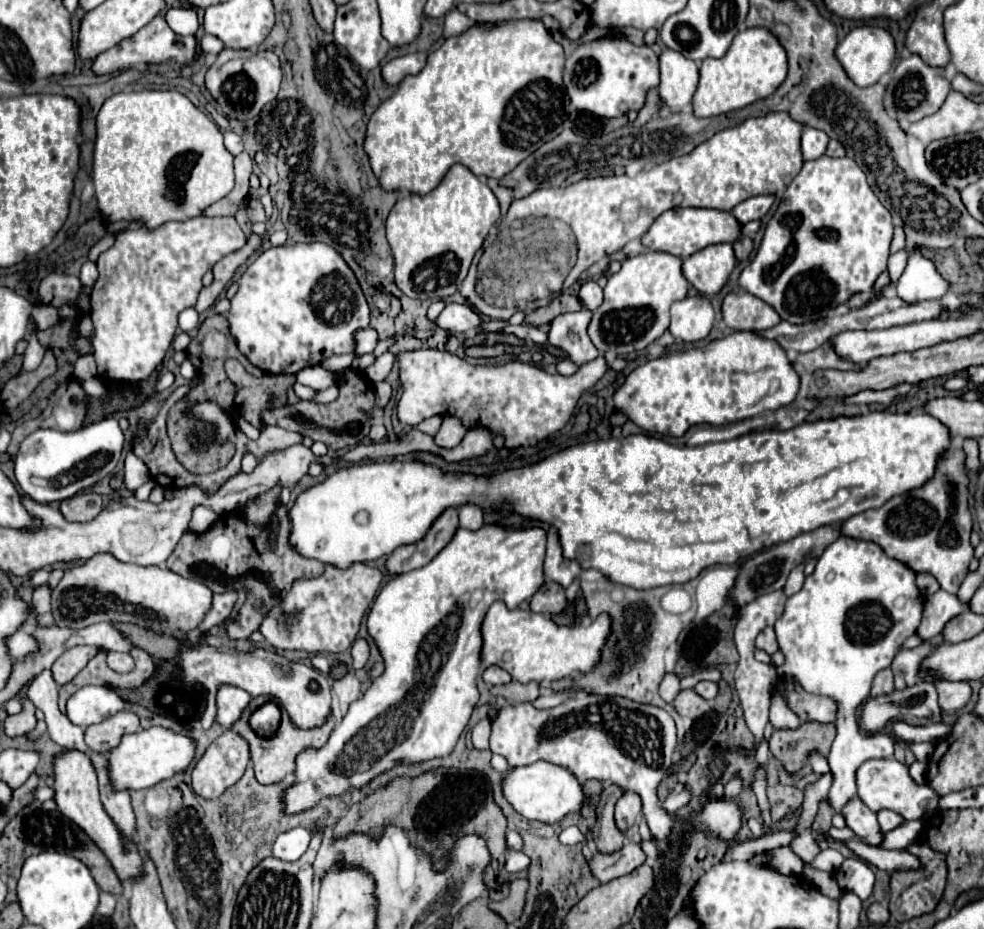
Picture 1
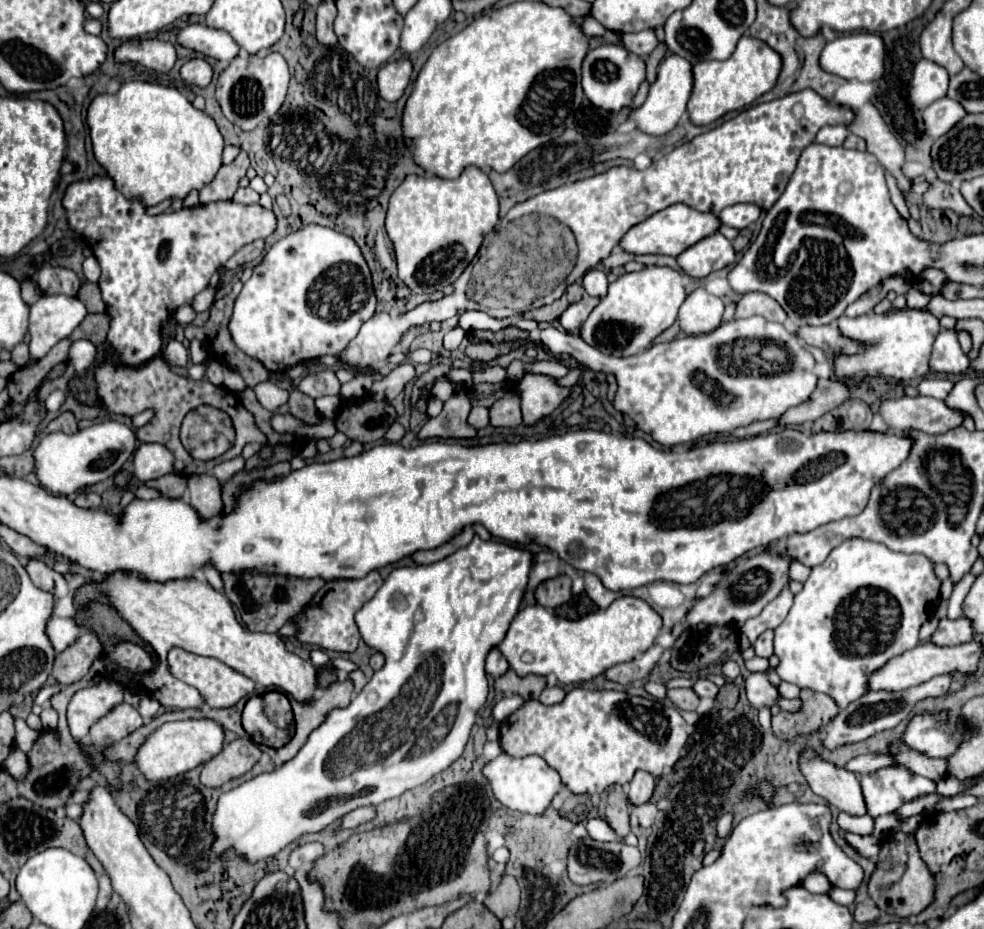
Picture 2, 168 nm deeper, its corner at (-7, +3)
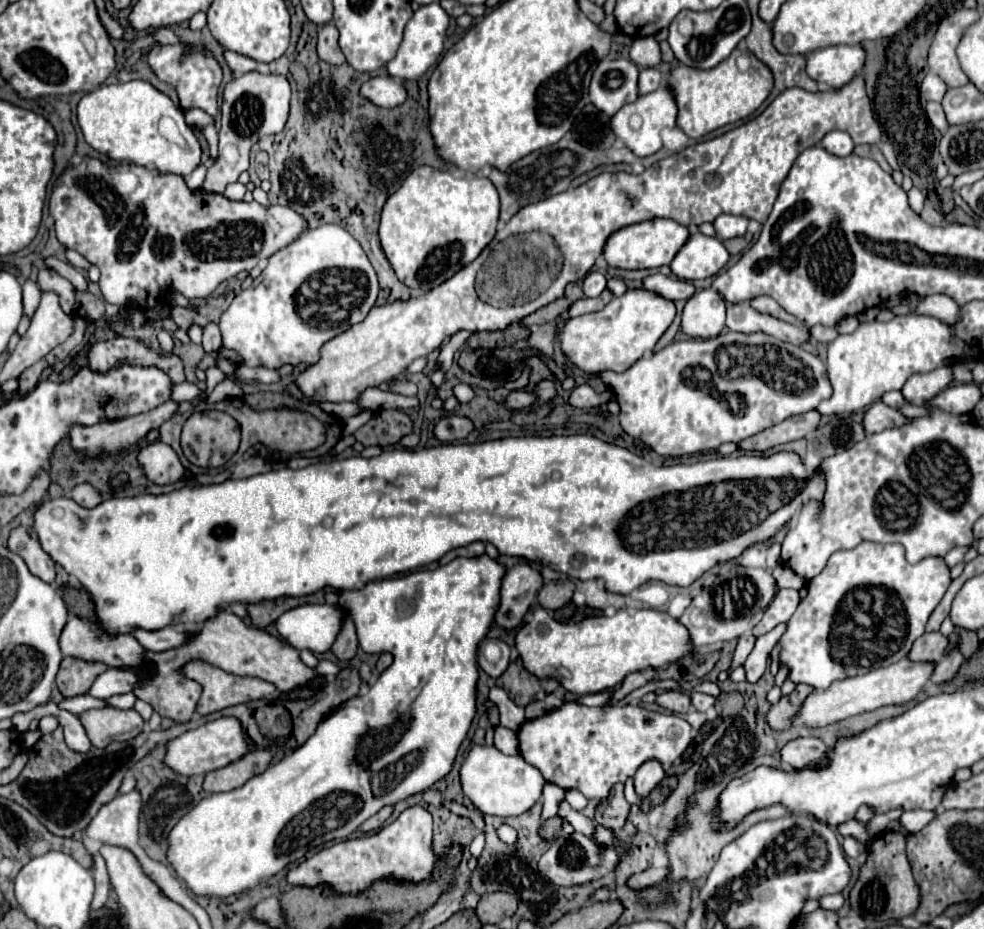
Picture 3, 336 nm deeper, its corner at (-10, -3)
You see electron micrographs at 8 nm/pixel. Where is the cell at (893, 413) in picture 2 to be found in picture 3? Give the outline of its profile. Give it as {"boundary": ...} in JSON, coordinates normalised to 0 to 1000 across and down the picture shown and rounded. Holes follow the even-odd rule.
{"boundary":[[[889,433],[877,448],[877,463],[879,467],[889,467],[905,459],[916,459],[918,454],[922,454],[922,450],[912,439],[903,439],[897,433]]]}

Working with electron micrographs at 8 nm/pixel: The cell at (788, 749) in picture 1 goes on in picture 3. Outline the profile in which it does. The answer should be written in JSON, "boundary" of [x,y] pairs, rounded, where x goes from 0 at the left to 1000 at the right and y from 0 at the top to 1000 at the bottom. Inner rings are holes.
{"boundary":[[[812,736],[802,749],[794,749],[794,753],[792,753],[790,758],[784,758],[784,760],[782,760],[782,766],[779,766],[779,777],[782,777],[782,781],[788,784],[788,786],[798,786],[798,784],[804,779],[806,771],[810,769],[812,760],[816,758],[816,751],[818,751],[822,745],[826,745],[824,738]]]}

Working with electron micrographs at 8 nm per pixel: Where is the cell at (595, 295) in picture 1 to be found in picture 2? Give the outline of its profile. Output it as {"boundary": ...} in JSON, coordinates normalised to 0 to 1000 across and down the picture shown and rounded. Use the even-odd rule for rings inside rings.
{"boundary":[[[600,291],[593,299],[591,299],[591,308],[596,312],[596,316],[606,319],[606,321],[614,321],[616,312],[618,312],[618,301],[616,295],[610,291]]]}

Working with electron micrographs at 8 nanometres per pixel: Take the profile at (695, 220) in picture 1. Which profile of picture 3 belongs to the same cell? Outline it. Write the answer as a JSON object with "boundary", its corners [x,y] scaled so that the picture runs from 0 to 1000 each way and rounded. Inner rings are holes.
{"boundary":[[[666,235],[625,248],[613,265],[613,276],[621,288],[633,288],[633,291],[670,288],[674,284],[682,284],[684,276],[698,260],[698,256],[700,256],[700,248],[696,243],[690,243],[688,239],[676,235]]]}

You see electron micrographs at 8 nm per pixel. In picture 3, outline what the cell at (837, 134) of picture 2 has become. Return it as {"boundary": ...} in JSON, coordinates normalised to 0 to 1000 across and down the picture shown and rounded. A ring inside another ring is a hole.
{"boundary":[[[847,140],[847,142],[838,144],[838,149],[834,151],[834,157],[849,168],[863,168],[869,159],[865,146],[861,142],[855,142],[855,140]]]}

